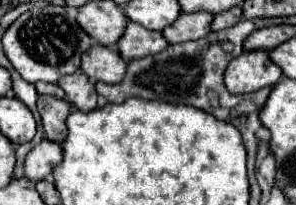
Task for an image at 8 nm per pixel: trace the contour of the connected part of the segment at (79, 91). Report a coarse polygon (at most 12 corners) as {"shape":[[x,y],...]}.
{"shape":[[85,73],[63,75],[57,85],[81,111],[97,107],[97,89]]}

